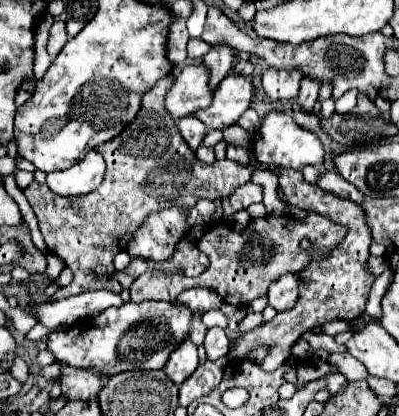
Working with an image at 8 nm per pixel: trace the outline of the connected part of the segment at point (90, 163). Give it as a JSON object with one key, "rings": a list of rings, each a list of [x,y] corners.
{"rings":[[[90,150],[78,164],[62,172],[46,174],[46,186],[58,196],[82,196],[100,186],[106,164],[96,150]]]}

